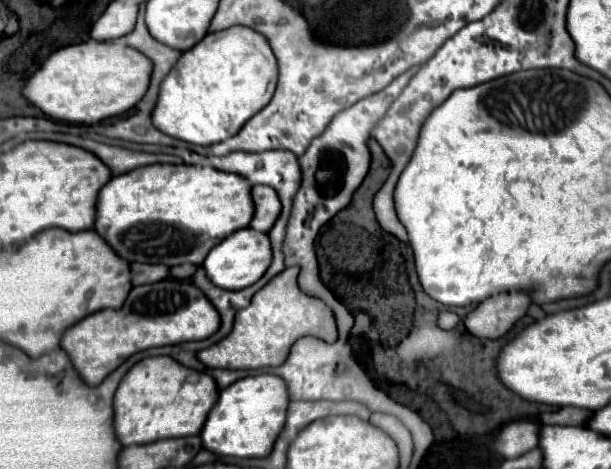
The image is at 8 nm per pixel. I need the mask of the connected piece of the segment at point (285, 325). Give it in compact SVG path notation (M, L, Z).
M289 267L275 275L251 297L245 309L239 309L231 333L209 349L199 351L197 359L209 369L263 369L279 367L299 337L309 335L333 343L337 339L337 327L331 309L297 287L297 273L299 267Z

